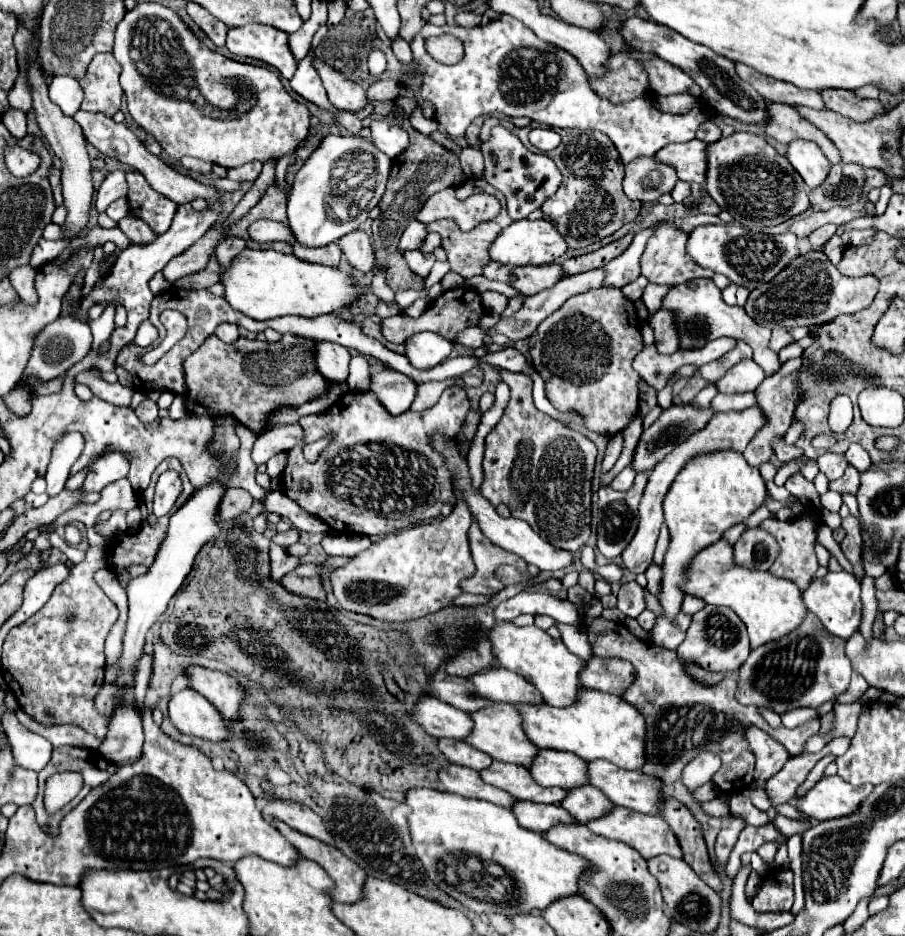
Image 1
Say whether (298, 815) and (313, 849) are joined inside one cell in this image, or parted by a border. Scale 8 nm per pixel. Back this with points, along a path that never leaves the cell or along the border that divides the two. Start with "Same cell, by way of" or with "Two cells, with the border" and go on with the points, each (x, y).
Two cells, with the border (272, 821), (283, 821), (291, 828), (307, 834), (311, 838), (334, 845)

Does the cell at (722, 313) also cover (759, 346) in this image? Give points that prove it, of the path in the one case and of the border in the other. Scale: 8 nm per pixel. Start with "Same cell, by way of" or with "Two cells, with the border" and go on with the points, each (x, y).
Same cell, by way of (722, 314)

